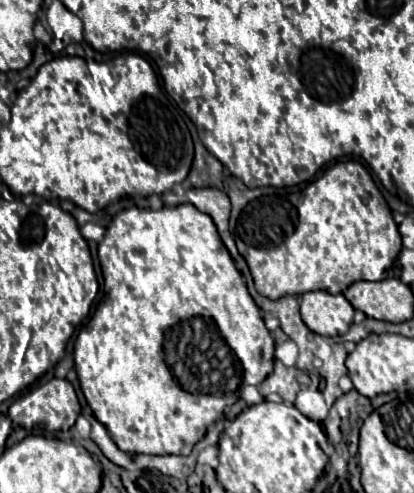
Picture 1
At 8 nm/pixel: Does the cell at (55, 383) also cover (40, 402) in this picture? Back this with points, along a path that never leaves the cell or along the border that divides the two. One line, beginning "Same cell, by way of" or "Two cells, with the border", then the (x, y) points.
Same cell, by way of (39, 397)

